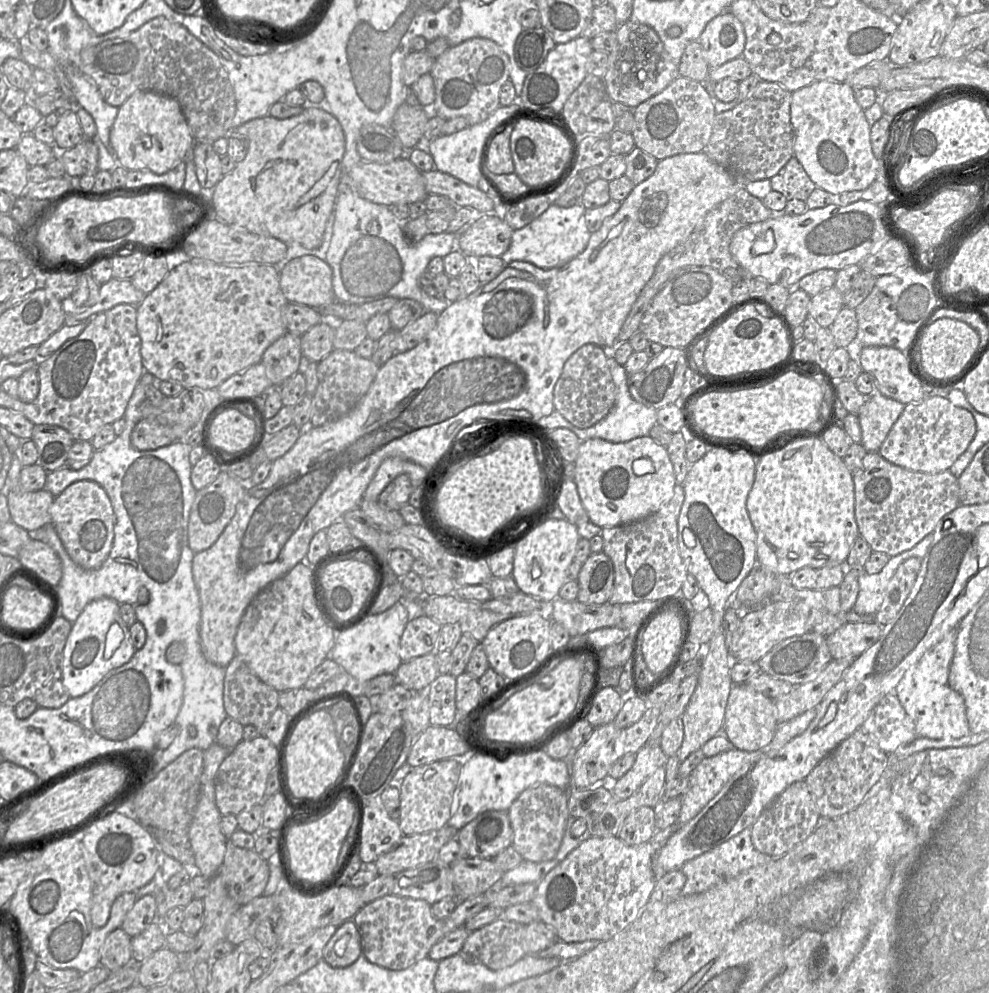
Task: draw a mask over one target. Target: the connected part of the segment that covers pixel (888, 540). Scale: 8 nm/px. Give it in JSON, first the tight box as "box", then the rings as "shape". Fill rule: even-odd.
{"box":[852,452,960,557],"shape":[[[868,452],[862,460],[862,467],[852,474],[859,536],[869,544],[873,552],[882,552],[889,557],[912,549],[924,537],[933,533],[944,516],[960,505],[958,478],[949,470],[937,474],[914,472],[890,463],[878,452]]]}

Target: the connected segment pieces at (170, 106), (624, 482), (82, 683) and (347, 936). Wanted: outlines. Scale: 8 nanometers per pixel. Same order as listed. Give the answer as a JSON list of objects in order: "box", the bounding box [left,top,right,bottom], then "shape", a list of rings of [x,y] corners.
[{"box":[110,91,195,174],"shape":[[[136,91],[119,107],[110,131],[110,144],[127,170],[164,174],[184,161],[195,140],[175,98],[153,91]]]},{"box":[574,436,674,527],"shape":[[[650,436],[613,443],[602,438],[581,442],[574,462],[574,482],[590,522],[615,527],[656,513],[674,494],[673,465],[667,449]]]},{"box":[62,597,136,698],"shape":[[[102,597],[88,603],[72,624],[63,651],[62,681],[69,696],[75,698],[89,692],[109,671],[126,664],[136,650],[116,600]]]},{"box":[323,919,362,967],"shape":[[[353,919],[346,920],[323,950],[323,959],[332,967],[347,967],[353,964],[362,953],[362,938]]]}]

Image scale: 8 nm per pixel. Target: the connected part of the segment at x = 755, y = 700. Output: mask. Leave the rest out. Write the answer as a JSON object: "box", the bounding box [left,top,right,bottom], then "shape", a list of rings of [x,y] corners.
{"box":[722,684,777,752],"shape":[[[745,684],[733,685],[726,706],[722,733],[730,740],[734,748],[753,752],[767,747],[773,740],[777,726],[775,700]]]}

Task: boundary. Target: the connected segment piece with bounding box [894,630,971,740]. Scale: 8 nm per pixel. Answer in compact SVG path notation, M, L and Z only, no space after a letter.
M953 630L927 651L918 663L905 673L894 691L914 723L918 737L941 740L958 739L971 734L964 698L948 683L956 637L957 631Z

